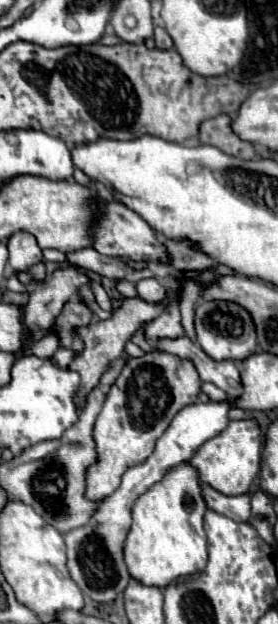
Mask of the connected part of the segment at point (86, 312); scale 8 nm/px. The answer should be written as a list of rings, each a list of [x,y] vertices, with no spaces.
[[[67,301],[57,315],[51,333],[59,337],[59,345],[63,349],[71,349],[75,353],[83,351],[83,341],[79,341],[79,333],[75,333],[77,327],[91,325],[93,323],[93,311],[79,301]]]

